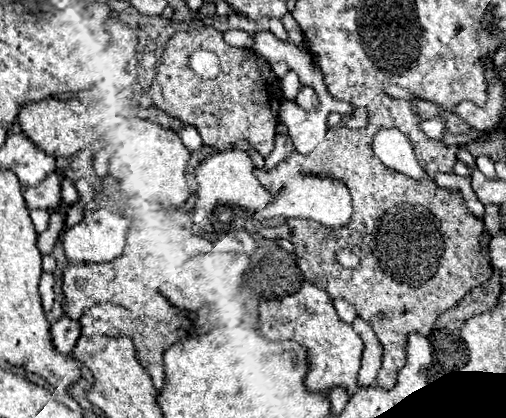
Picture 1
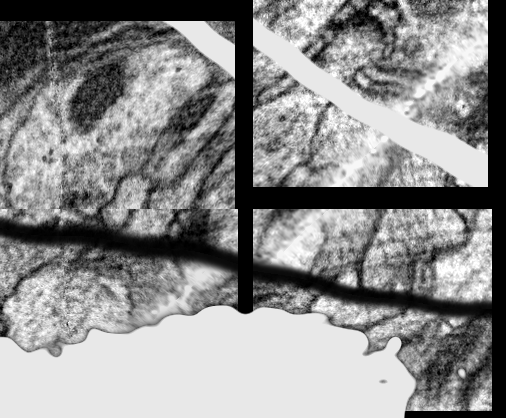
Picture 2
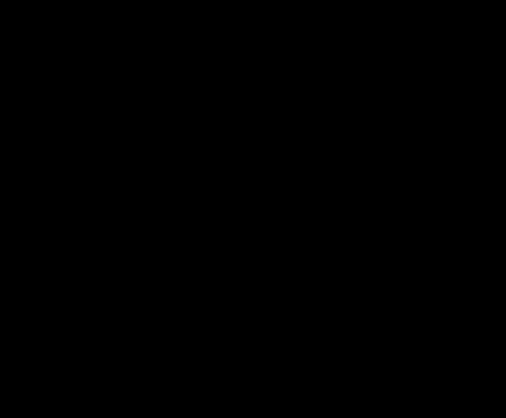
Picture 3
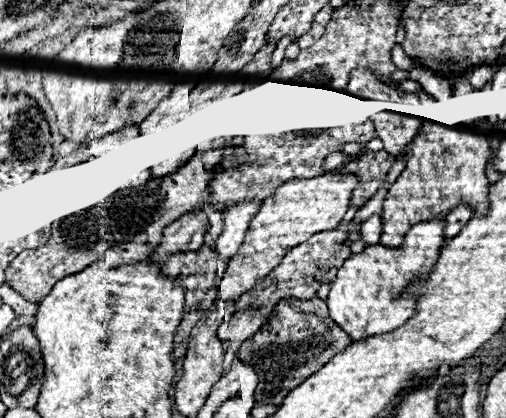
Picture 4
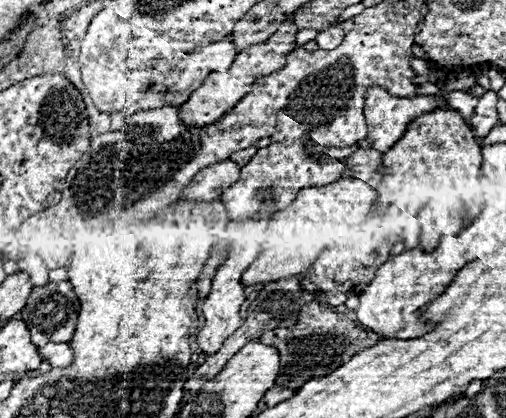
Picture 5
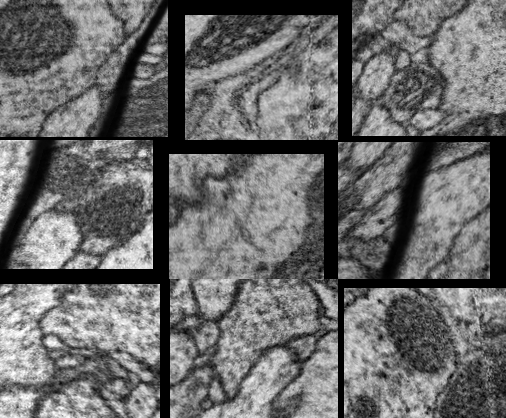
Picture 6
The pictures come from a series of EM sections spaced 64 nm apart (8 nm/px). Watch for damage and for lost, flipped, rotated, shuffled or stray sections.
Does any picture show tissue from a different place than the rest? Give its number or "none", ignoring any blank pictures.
1

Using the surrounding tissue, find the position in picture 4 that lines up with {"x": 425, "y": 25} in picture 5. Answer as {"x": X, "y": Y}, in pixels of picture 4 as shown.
{"x": 407, "y": 17}

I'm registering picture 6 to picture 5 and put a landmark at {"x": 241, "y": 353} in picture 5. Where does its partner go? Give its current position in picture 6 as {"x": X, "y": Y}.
{"x": 35, "y": 228}

